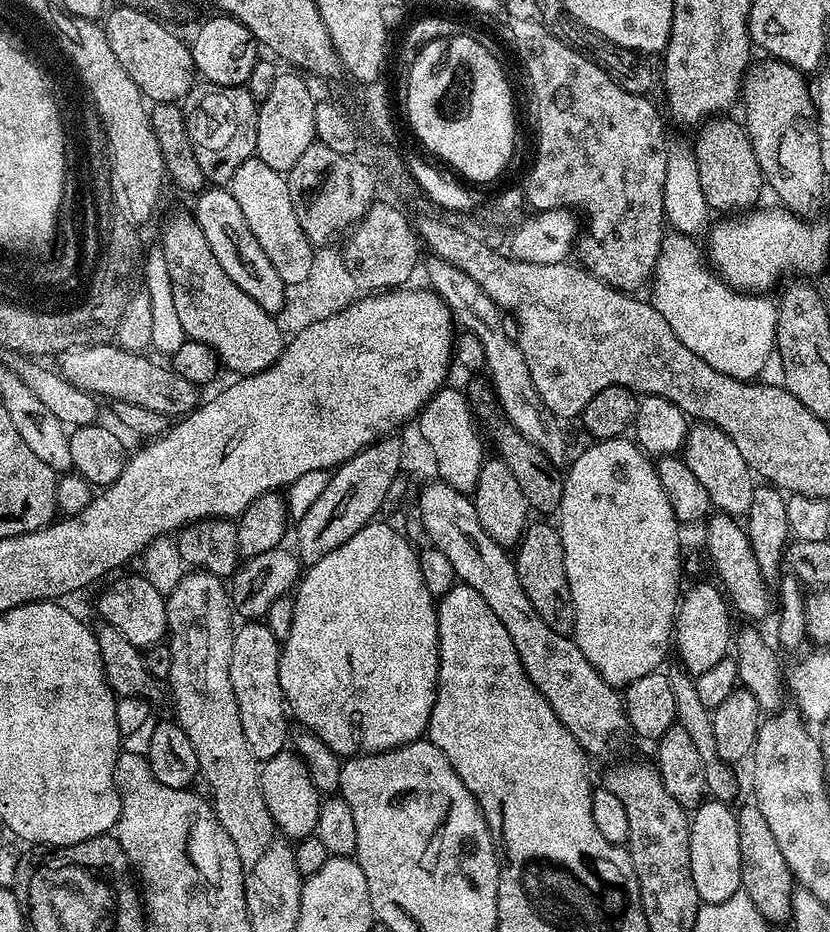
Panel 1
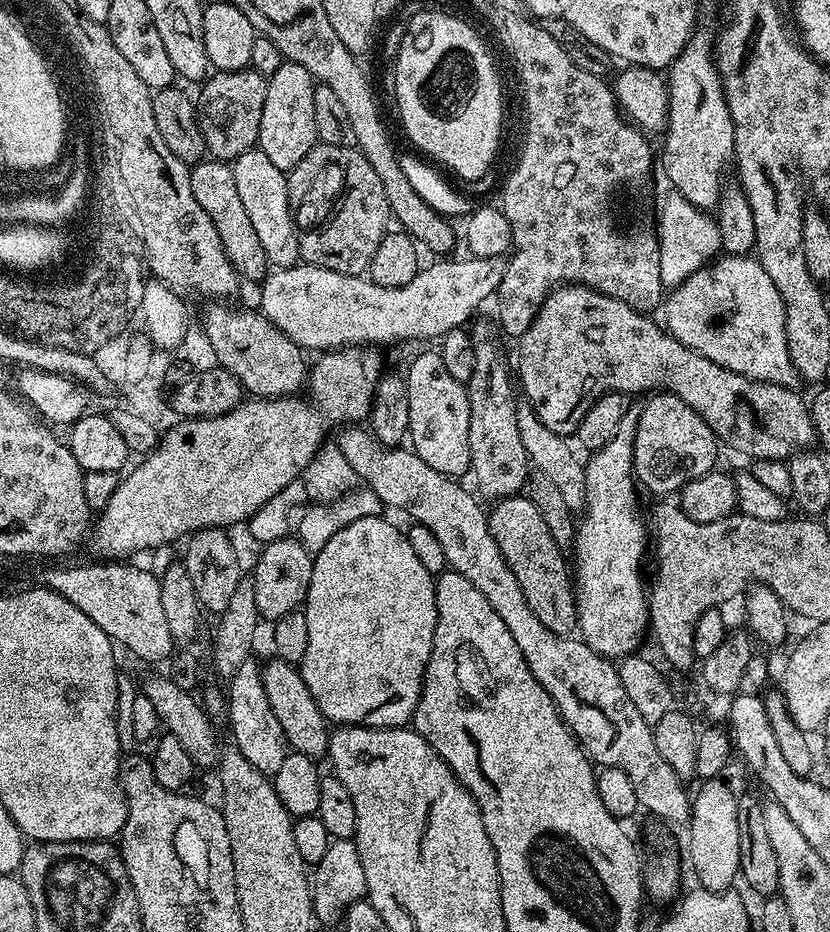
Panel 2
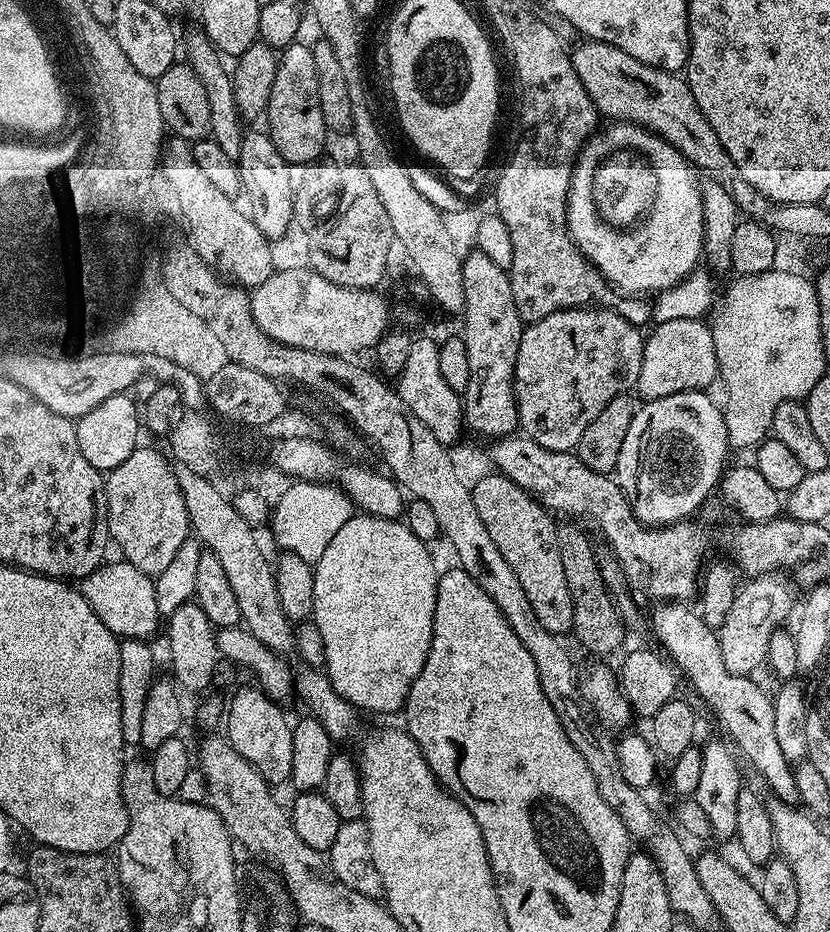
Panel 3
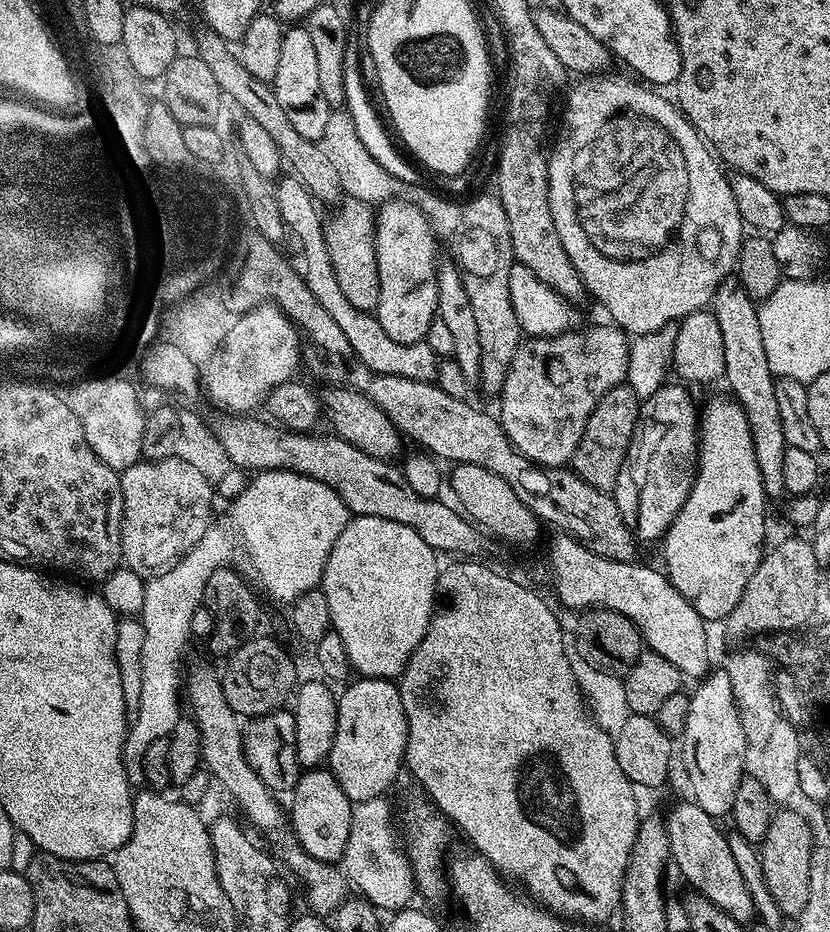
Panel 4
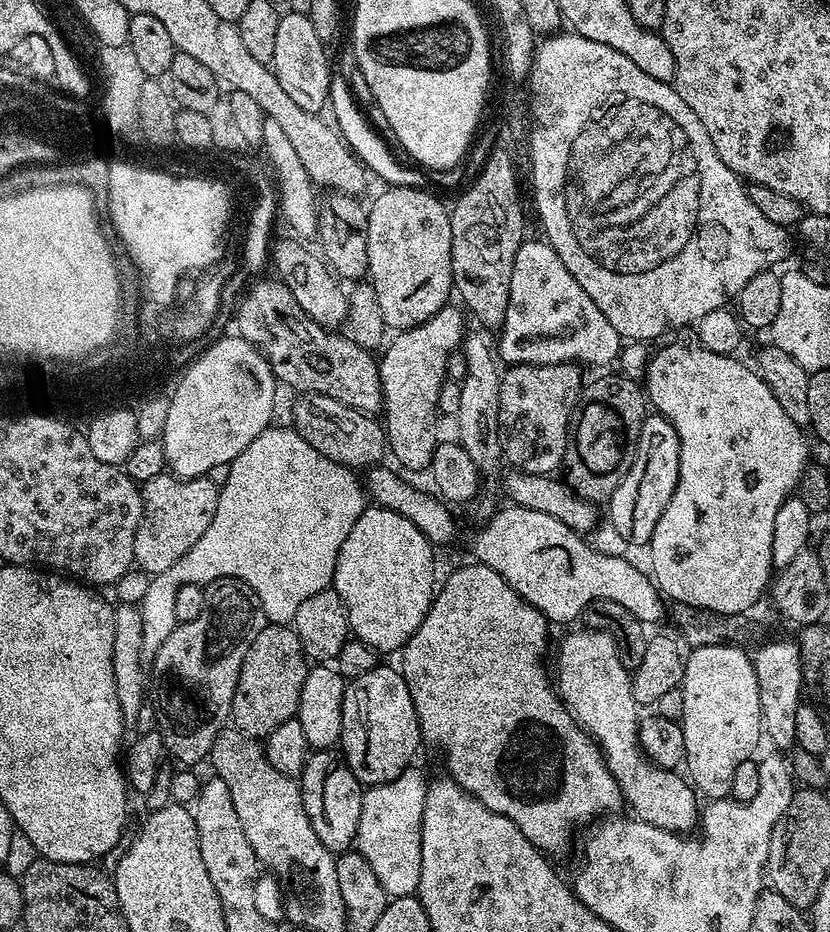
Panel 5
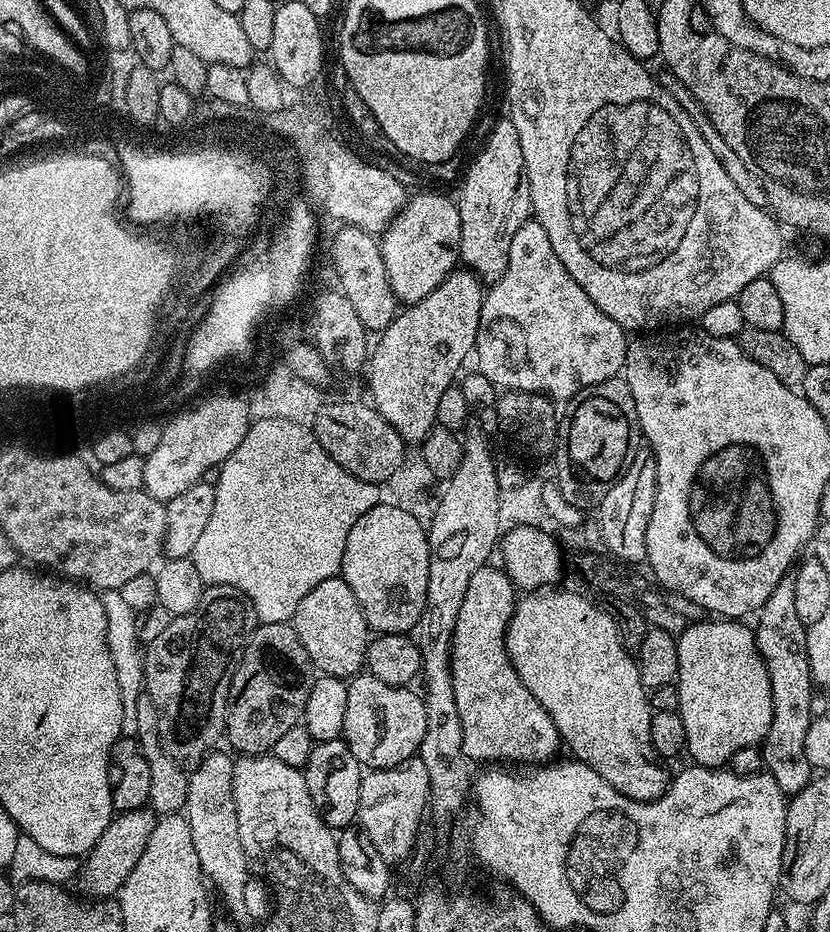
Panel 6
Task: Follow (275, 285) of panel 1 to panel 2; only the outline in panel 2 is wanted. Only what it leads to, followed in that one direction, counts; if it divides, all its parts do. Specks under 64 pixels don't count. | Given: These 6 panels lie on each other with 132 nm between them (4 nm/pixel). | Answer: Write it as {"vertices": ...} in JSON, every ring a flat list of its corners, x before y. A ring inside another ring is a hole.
{"vertices":[[215,158,201,160,190,171,190,186,194,190,194,198,198,198,198,206,202,206,202,210,210,216,210,222,214,222,214,230,218,230,226,258,230,258,237,276,245,281,263,281,270,272,266,250,262,250,262,242,258,242,258,234,242,206,231,163]]}

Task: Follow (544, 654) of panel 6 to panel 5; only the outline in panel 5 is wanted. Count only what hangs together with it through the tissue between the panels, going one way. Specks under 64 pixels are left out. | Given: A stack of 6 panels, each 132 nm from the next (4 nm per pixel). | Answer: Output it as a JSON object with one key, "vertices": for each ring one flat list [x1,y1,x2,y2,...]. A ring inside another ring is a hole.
{"vertices":[[579,631,570,633,556,652,554,687,560,700,603,752,610,774,614,774,620,787,623,803,632,807,631,815,662,830,691,833,702,815,701,805,696,805,697,793,679,771,658,766,641,750,638,730,642,716,636,713,632,677,618,658,614,640,605,632]]}

